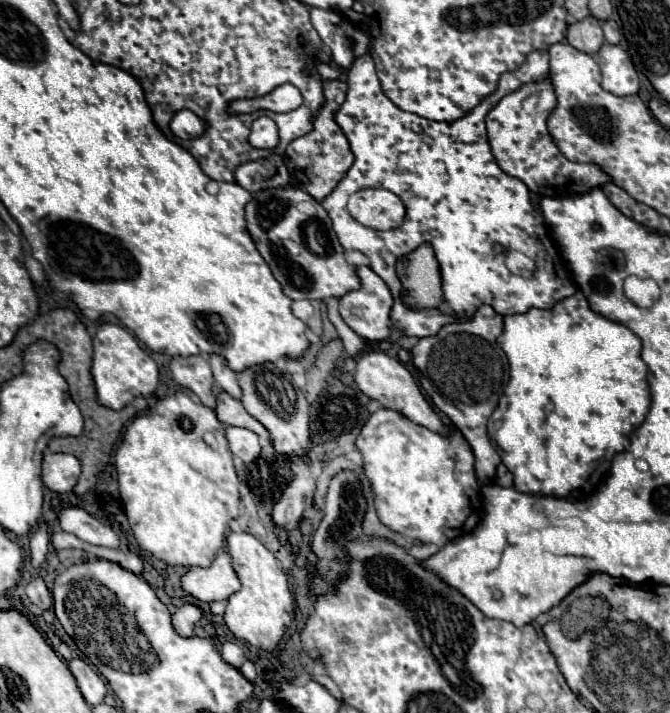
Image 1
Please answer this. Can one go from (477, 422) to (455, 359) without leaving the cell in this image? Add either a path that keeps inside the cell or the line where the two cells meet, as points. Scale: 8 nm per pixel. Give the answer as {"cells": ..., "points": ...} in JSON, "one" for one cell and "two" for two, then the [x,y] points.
{"cells":"one","points":[[471,415],[460,405]]}

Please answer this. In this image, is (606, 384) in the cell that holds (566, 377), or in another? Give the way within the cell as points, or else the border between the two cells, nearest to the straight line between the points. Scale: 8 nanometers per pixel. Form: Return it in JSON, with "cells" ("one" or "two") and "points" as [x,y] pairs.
{"cells":"one","points":[[586,383]]}

